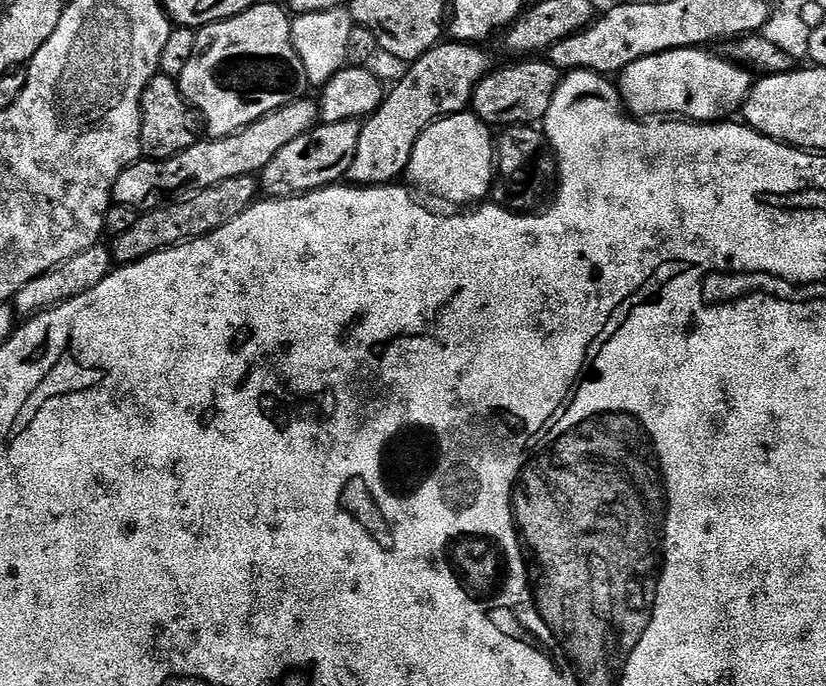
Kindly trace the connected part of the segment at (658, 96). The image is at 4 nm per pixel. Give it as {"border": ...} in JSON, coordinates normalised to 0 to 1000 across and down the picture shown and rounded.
{"border":[[[822,70],[787,85],[777,85],[749,106],[748,127],[751,144],[764,168],[771,172],[827,172],[849,181],[877,178],[897,162],[901,144],[913,121],[913,111],[907,101],[887,93],[875,80],[861,82],[861,74],[852,70]]]}

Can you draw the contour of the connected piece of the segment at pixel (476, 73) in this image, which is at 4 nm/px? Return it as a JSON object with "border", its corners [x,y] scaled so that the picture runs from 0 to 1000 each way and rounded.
{"border":[[[534,61],[528,64],[519,76],[516,79],[511,79],[506,83],[505,87],[498,89],[493,95],[494,99],[489,105],[489,112],[485,114],[484,118],[481,120],[479,124],[471,127],[469,130],[467,138],[465,141],[465,147],[460,150],[458,155],[458,160],[452,166],[452,169],[444,171],[436,181],[436,200],[433,201],[433,224],[429,224],[429,236],[424,236],[424,248],[420,254],[420,261],[425,264],[427,270],[431,271],[449,271],[452,268],[478,268],[483,264],[485,258],[490,255],[494,249],[494,238],[496,236],[496,230],[499,229],[499,220],[501,219],[501,213],[506,207],[506,201],[512,198],[513,191],[522,184],[525,176],[533,173],[535,169],[548,169],[552,163],[561,163],[563,159],[570,153],[571,149],[571,134],[579,125],[579,120],[584,120],[584,114],[591,109],[593,103],[593,95],[591,95],[591,82],[585,76],[585,69],[577,67],[571,61]]]}

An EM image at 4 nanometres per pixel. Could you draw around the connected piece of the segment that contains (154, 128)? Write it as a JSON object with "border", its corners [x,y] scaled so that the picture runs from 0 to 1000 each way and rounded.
{"border":[[[191,108],[177,125],[169,150],[169,219],[178,232],[200,233],[230,219],[245,203],[245,171],[207,111]]]}

